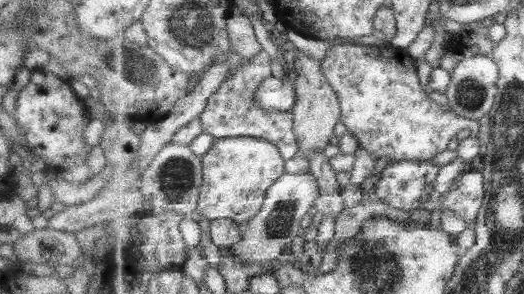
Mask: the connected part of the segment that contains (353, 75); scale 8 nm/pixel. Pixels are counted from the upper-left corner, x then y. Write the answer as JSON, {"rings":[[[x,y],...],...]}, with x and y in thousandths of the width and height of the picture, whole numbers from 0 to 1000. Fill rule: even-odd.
{"rings":[[[670,133],[632,156],[615,224],[630,286],[645,310],[651,415],[683,480],[685,503],[719,541],[809,551],[853,514],[861,473],[880,442],[914,463],[914,418],[893,412],[815,330],[800,276],[792,197],[779,194],[775,170],[742,150],[681,150]]]}

